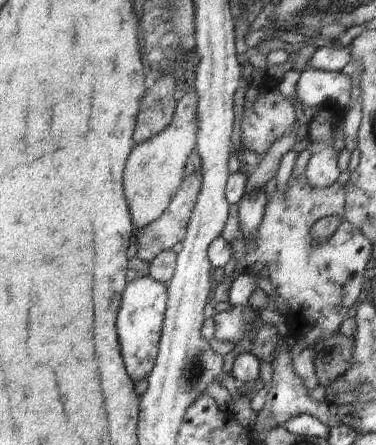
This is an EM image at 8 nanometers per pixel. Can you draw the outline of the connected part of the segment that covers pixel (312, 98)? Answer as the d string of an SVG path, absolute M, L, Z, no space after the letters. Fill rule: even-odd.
M306 67L299 75L293 102L314 109L320 105L331 105L335 110L335 119L342 125L346 108L350 105L351 90L351 81L347 75L334 70L327 72Z

